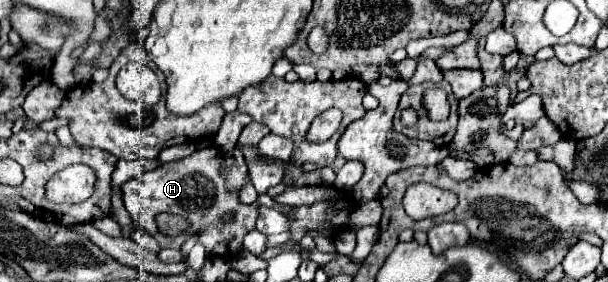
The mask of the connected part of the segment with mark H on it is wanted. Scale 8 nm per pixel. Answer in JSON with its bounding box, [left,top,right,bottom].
[122,147,260,259]

